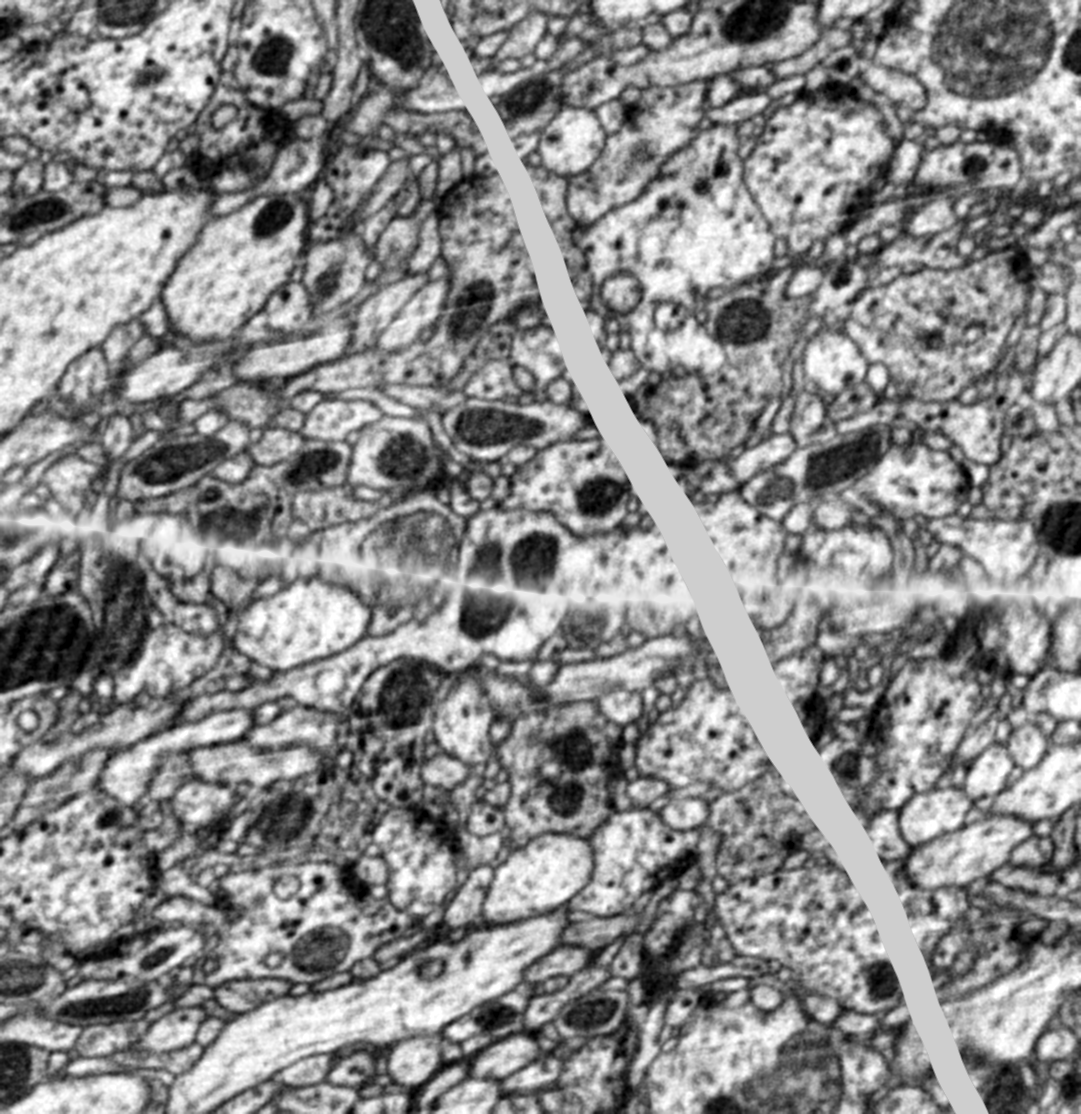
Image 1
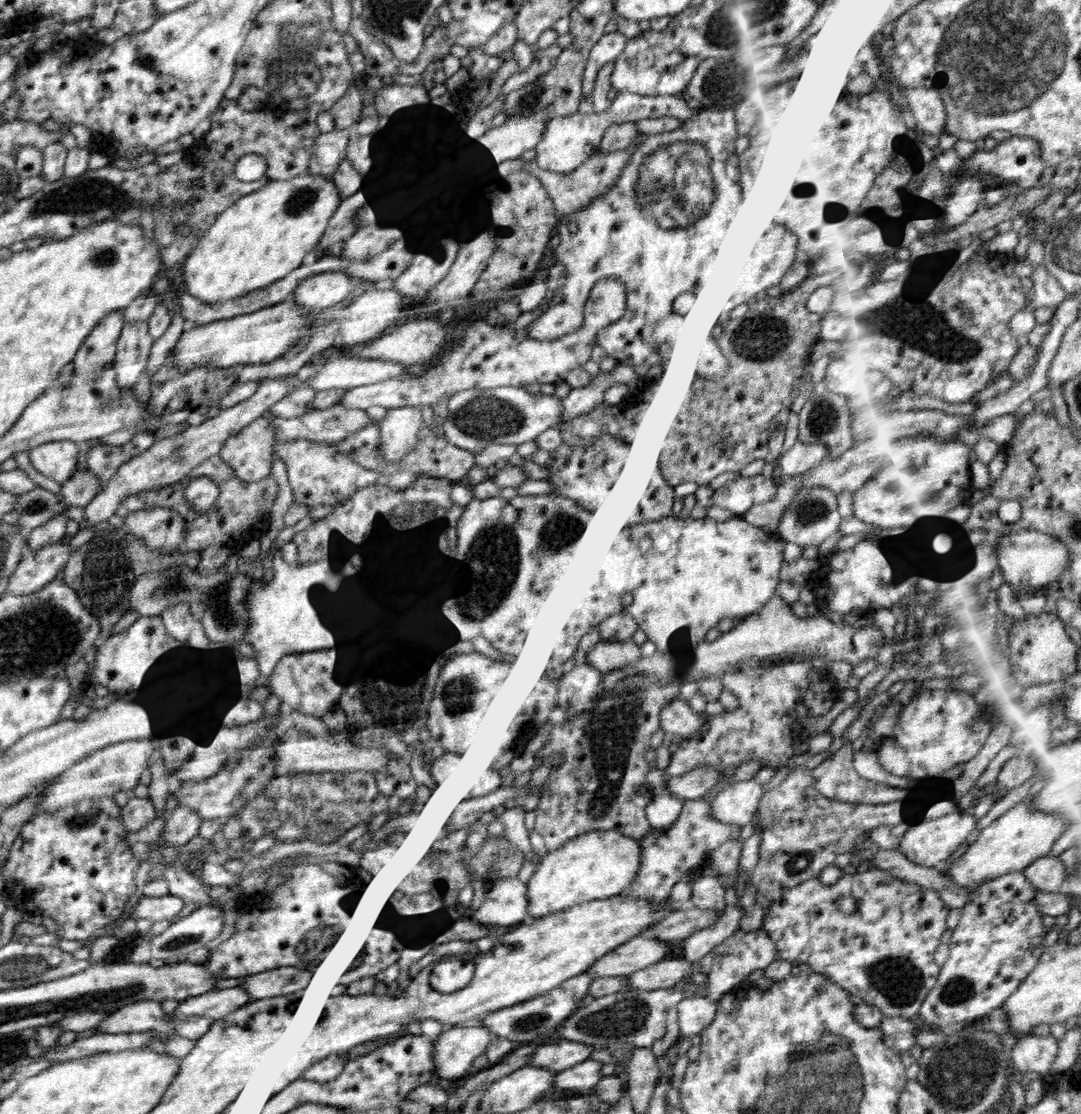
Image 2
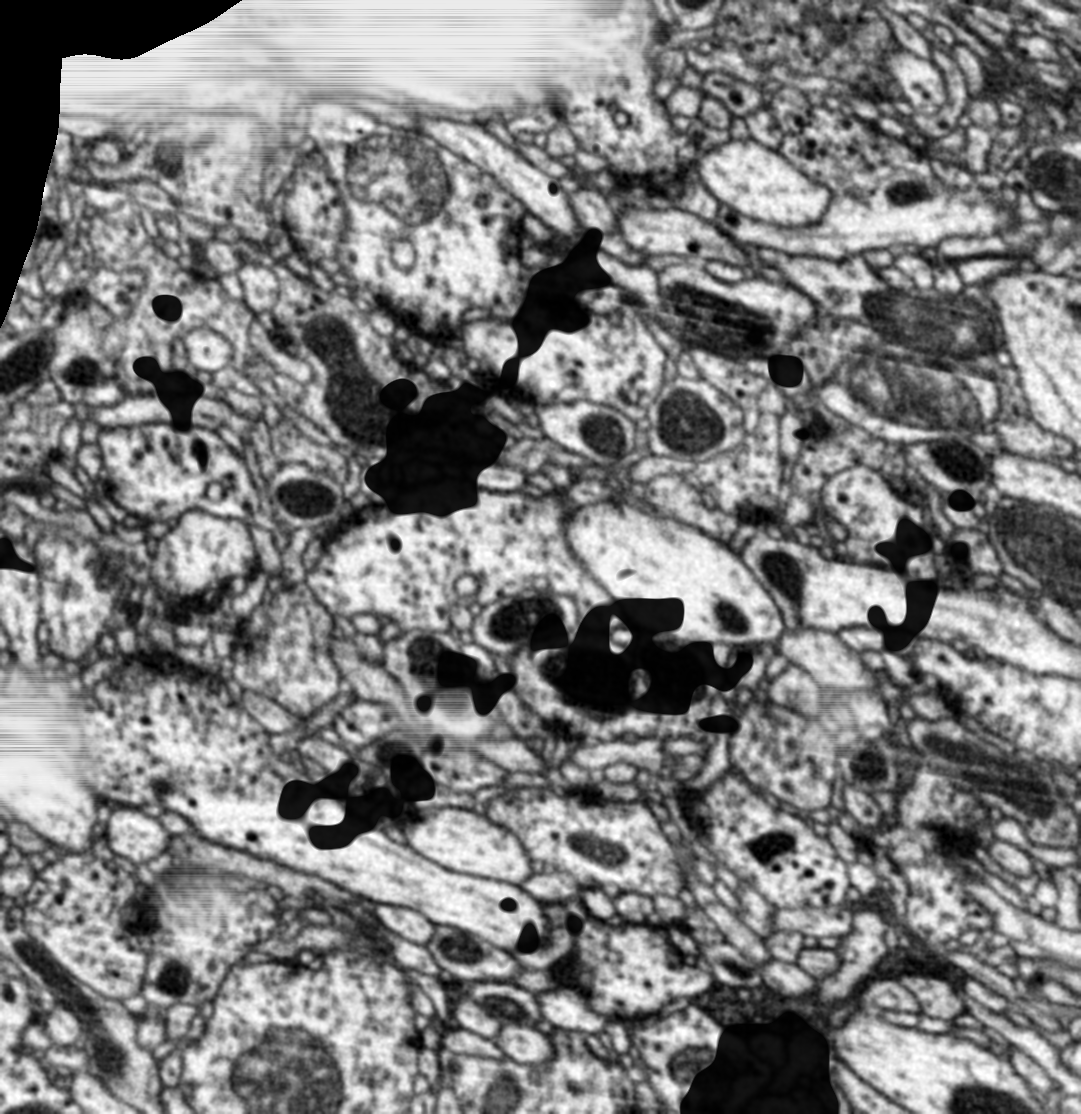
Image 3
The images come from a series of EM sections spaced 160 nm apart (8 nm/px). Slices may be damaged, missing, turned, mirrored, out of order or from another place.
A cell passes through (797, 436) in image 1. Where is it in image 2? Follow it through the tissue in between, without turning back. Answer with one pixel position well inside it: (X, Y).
(824, 421)

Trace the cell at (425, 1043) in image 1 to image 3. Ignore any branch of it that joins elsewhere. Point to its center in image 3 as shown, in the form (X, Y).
(565, 1009)

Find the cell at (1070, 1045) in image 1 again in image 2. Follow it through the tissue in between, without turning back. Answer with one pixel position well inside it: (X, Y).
(1034, 1054)

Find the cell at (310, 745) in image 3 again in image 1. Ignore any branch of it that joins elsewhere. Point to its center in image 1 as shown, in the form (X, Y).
(684, 815)

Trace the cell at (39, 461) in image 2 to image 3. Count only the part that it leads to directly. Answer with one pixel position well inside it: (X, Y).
(1019, 435)

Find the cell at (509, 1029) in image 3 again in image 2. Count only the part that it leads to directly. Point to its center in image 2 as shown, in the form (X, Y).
(511, 1094)

